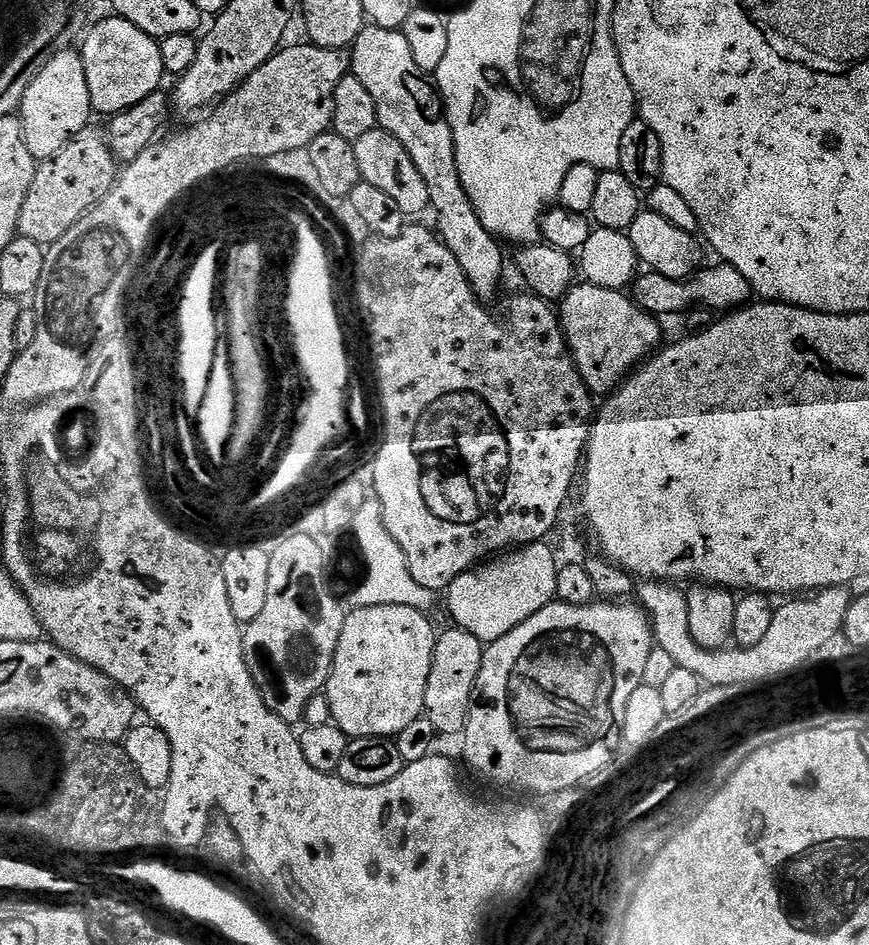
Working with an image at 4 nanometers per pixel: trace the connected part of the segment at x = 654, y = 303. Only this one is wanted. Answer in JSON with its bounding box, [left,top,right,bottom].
[630,262,750,318]

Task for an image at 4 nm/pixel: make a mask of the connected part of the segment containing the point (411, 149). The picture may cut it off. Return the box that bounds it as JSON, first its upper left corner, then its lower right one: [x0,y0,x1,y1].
[349,24,504,302]

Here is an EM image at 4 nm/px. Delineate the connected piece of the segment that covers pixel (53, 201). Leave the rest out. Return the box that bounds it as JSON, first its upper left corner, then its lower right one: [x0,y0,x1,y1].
[18,127,118,246]

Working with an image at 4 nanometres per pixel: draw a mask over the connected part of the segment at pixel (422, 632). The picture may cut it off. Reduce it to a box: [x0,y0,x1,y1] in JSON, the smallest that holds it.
[326,606,438,738]

